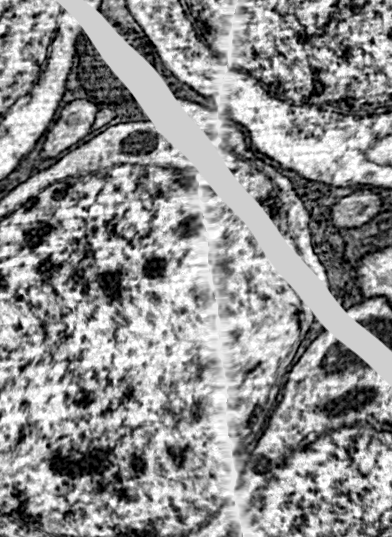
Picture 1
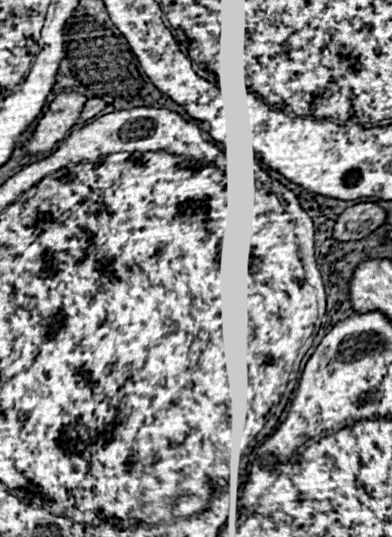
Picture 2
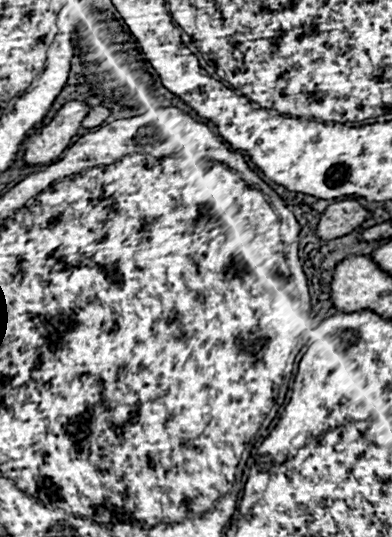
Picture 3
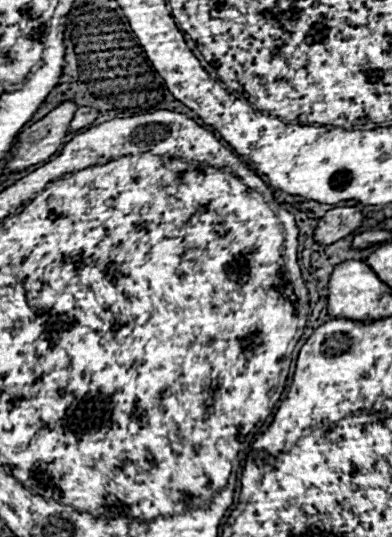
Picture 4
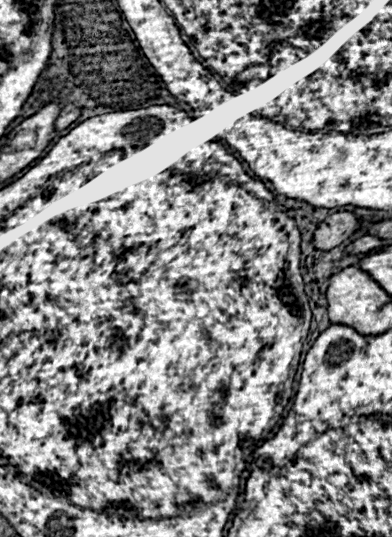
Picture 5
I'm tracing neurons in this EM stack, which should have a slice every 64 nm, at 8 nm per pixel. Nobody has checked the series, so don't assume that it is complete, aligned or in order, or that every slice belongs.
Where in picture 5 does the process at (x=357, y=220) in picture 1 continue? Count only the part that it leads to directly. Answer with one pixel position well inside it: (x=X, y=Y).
(x=337, y=227)

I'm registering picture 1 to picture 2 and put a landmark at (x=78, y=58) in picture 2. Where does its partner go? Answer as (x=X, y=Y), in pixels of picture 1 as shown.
(x=83, y=71)

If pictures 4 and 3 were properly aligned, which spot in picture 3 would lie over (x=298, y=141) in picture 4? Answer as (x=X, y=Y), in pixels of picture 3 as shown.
(x=295, y=138)

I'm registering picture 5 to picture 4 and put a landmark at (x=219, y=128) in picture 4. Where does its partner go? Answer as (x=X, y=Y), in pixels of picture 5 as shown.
(x=225, y=136)

